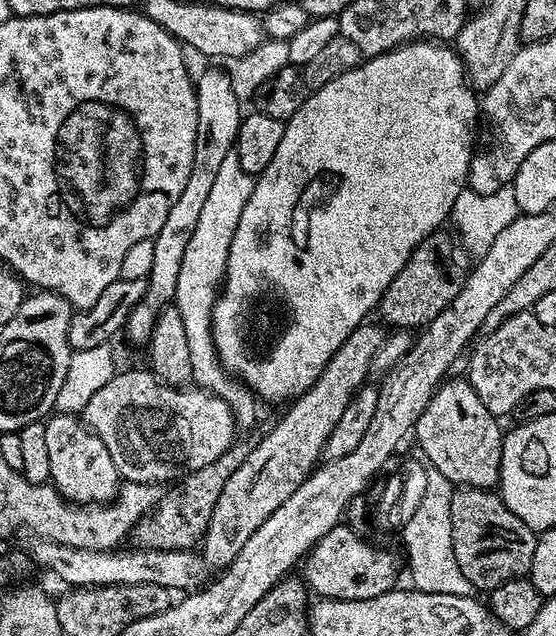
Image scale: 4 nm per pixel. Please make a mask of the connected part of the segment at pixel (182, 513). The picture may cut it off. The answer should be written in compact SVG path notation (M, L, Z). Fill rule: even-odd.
M263 411L256 417L256 421L244 435L244 439L236 439L234 444L227 448L225 454L221 454L216 461L203 466L201 470L193 471L174 483L168 493L156 504L149 516L143 517L132 529L132 539L140 549L157 551L177 551L194 549L207 532L211 521L213 507L225 488L225 483L236 473L237 467L249 458L253 450L260 444L261 440L277 426L280 413L278 411Z

